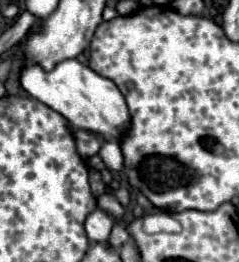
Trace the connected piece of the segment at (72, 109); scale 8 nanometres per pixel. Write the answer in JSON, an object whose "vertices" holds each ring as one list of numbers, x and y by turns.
{"vertices":[[63,60,51,72,45,72,37,64,27,64,21,70,21,86,25,92,29,92,29,96,59,112,75,130,93,132,103,140,121,140,121,136,129,130,131,116,121,90,115,86,115,82,93,72,79,60]]}

